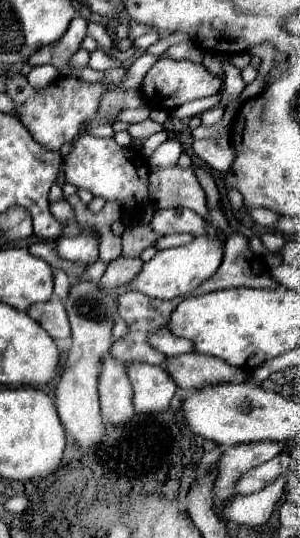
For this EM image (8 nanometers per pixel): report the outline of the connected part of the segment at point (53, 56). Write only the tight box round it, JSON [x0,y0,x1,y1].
[28,17,86,73]

